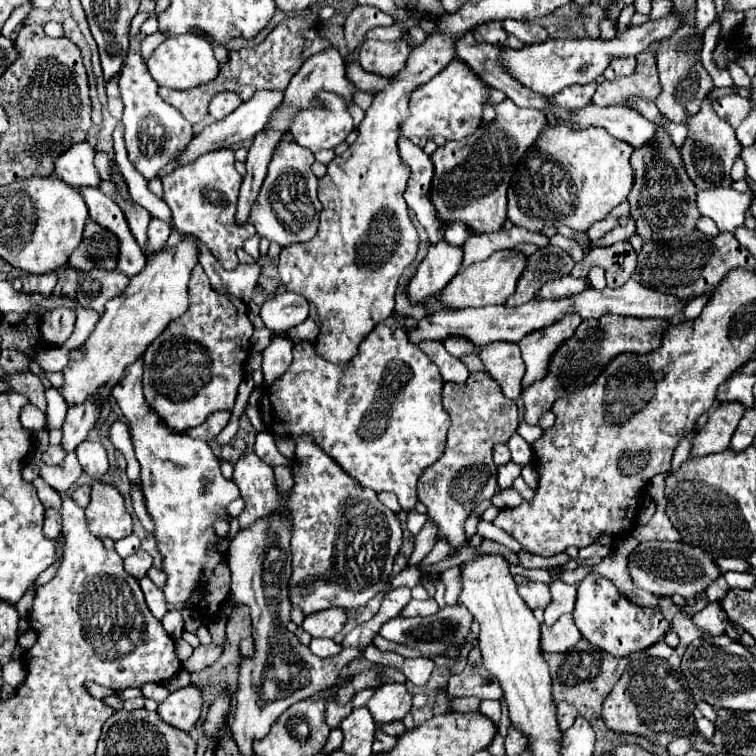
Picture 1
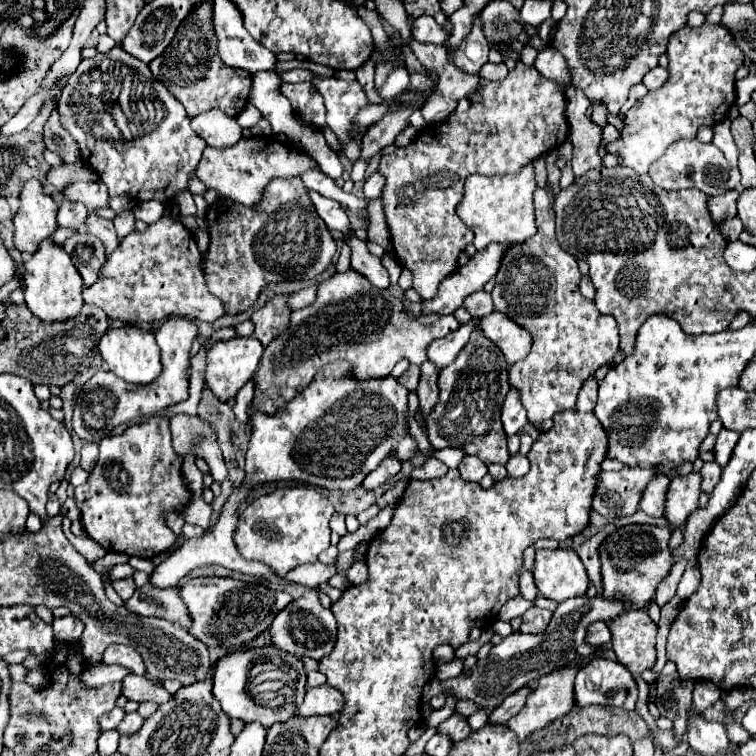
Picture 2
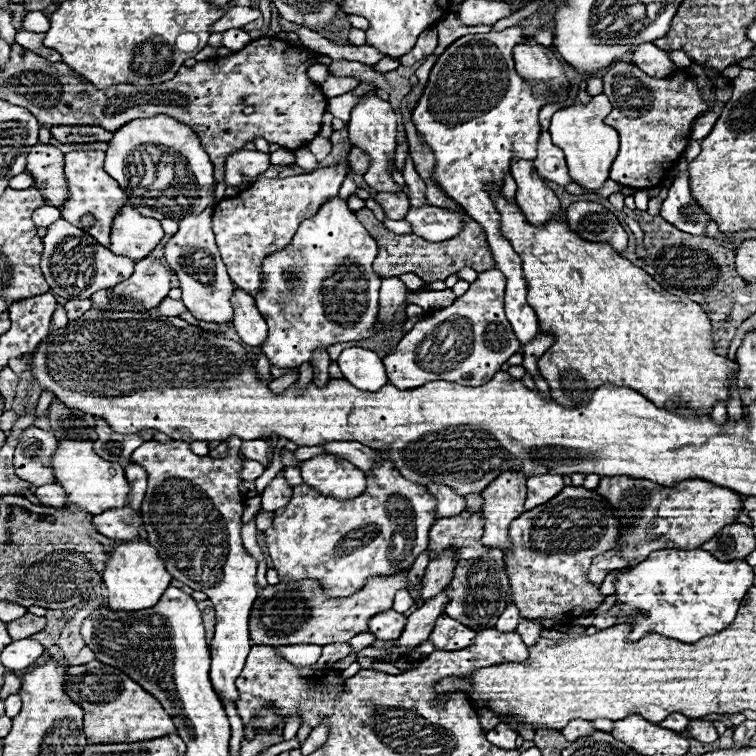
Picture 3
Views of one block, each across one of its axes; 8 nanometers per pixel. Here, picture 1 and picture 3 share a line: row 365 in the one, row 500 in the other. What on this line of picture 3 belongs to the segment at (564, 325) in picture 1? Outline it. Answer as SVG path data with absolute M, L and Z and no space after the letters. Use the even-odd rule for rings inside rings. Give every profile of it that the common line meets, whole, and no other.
M532 476L528 478L528 484L526 484L528 492L526 492L526 502L524 502L524 508L536 508L544 502L548 502L552 496L556 496L562 488L564 488L564 482L562 482L562 476Z

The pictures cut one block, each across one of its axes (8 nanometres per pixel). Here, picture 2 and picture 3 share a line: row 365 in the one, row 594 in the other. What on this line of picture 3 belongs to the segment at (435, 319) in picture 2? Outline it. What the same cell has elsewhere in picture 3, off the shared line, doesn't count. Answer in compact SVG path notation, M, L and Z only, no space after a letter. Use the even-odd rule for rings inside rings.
M408 570L368 578L364 588L346 598L330 598L324 594L324 588L318 580L300 580L300 582L278 582L276 586L266 586L260 590L256 604L252 606L250 616L250 636L254 644L268 646L292 646L292 644L336 644L348 642L360 632L368 632L368 620L380 612L392 608L394 596L398 590L416 592L415 605L419 608L424 601L420 596L422 582L412 584L408 580Z

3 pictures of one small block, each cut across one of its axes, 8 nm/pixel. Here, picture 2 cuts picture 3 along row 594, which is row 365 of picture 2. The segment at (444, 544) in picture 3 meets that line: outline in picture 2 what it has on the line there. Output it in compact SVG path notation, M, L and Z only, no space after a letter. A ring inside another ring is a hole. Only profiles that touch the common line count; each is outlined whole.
M480 328L472 330L468 344L458 358L440 370L440 400L428 416L426 432L430 444L438 448L464 448L466 454L478 456L484 464L506 464L510 454L500 420L502 402L510 390L508 362L500 348L488 340Z

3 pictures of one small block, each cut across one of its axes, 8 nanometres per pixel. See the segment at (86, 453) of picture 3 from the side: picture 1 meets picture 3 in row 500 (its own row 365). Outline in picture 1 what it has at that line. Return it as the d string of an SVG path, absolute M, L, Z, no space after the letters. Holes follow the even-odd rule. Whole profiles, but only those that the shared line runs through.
M182 234L180 244L148 256L146 268L132 276L126 290L106 304L96 330L84 344L84 358L80 362L68 362L64 368L64 400L68 406L84 402L102 386L106 390L100 396L108 398L112 386L122 378L124 368L140 358L154 338L188 310L188 280L198 264L198 246L200 242L194 234Z

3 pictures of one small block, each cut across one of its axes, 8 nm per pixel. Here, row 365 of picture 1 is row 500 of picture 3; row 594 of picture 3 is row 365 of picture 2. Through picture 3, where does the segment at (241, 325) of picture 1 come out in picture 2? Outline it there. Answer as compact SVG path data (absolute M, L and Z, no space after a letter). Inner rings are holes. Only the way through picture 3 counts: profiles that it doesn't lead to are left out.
M232 338L214 342L208 350L206 384L210 390L226 402L252 378L264 346L254 338Z

